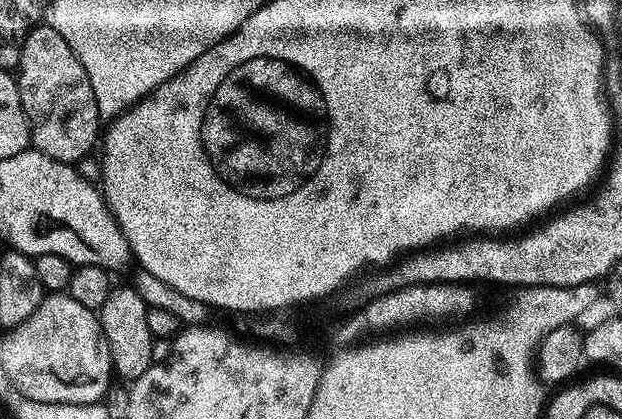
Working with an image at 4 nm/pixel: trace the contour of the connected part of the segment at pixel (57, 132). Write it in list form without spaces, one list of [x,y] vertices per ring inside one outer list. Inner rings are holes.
[[[39,24],[28,32],[24,40],[24,48],[20,52],[20,60],[16,67],[16,77],[20,88],[20,104],[24,106],[24,116],[30,126],[30,144],[33,149],[44,152],[52,160],[78,164],[81,158],[95,153],[100,142],[100,115],[96,96],[92,92],[92,80],[88,80],[88,72],[80,60],[76,60],[76,52],[68,48],[68,40],[56,32],[49,24]]]

